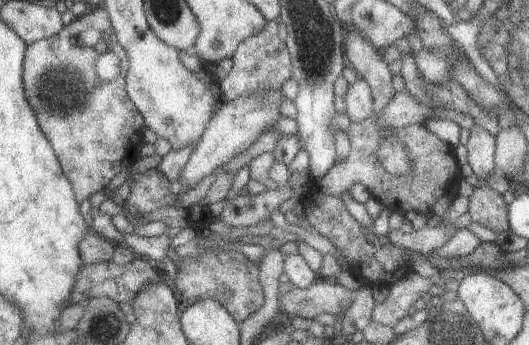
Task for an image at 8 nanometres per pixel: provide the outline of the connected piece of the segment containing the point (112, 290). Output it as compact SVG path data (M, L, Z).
M135 256L125 265L115 264L111 260L99 262L98 264L82 263L82 266L78 268L76 280L72 284L72 290L70 290L70 296L68 296L68 305L82 302L82 300L87 301L92 297L110 298L116 303L130 302L136 296L136 292L140 292L140 288L144 288L144 284L158 282L159 280L164 281L164 276L148 265L146 259L138 256Z

